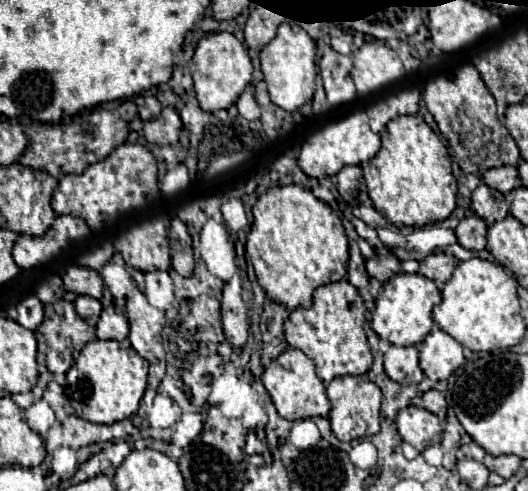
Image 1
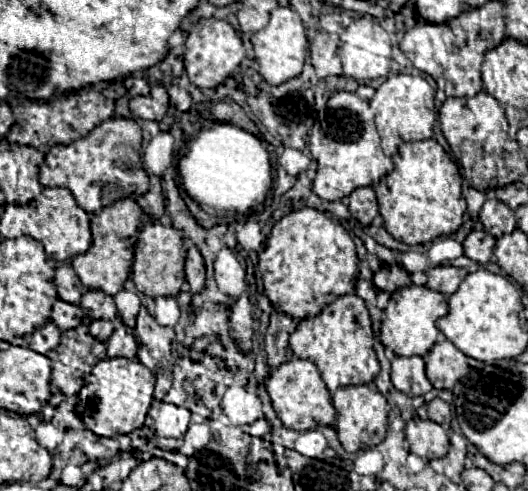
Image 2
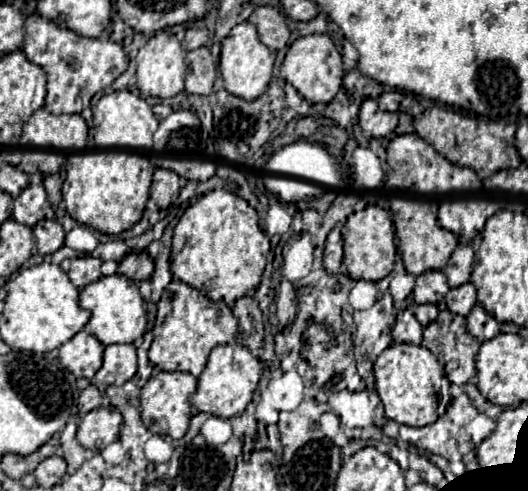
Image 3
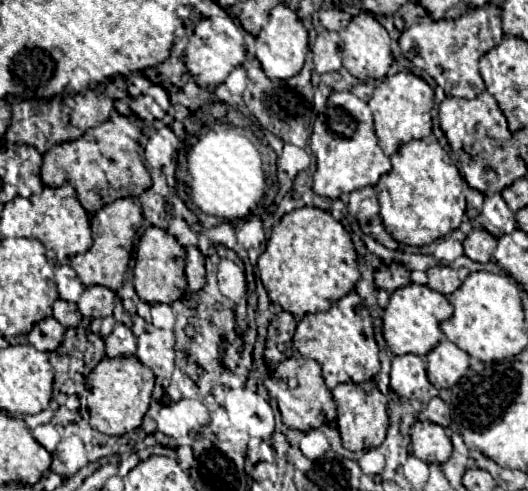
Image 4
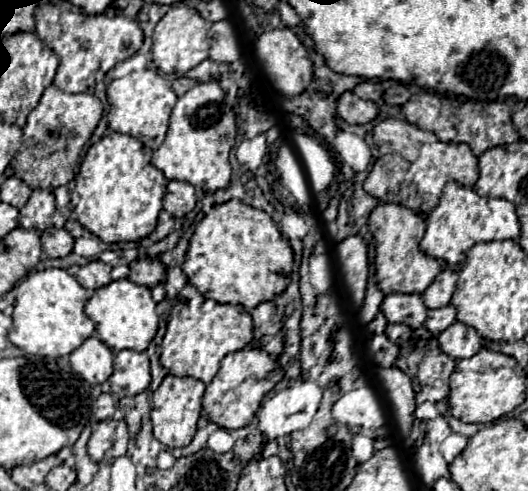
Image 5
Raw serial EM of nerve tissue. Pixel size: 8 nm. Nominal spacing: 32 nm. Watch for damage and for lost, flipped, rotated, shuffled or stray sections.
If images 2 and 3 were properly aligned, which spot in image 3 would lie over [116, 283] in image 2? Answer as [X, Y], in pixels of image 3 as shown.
[412, 264]

